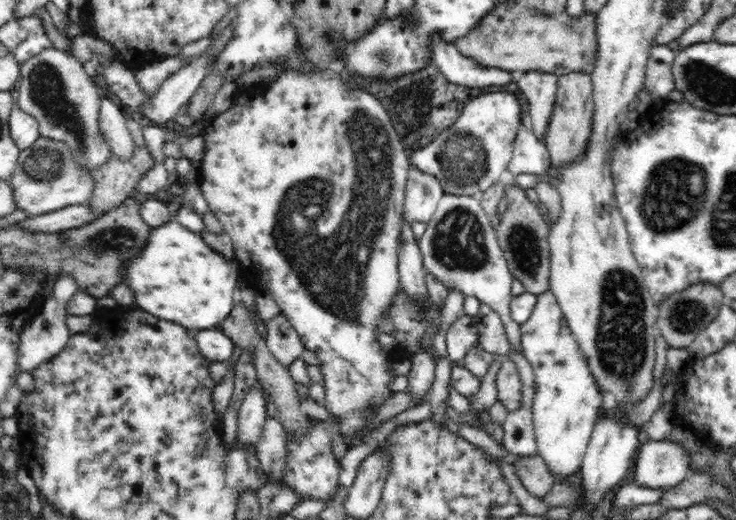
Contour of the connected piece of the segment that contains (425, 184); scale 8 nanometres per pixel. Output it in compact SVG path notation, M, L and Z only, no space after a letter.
M410 165L407 172L407 184L405 188L404 212L405 218L410 221L427 223L436 212L438 201L444 194L439 181L432 175L426 174Z

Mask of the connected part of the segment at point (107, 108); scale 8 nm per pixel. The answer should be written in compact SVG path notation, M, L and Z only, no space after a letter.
M106 98L101 100L99 109L98 125L113 154L120 160L132 158L135 143L124 118L125 108Z

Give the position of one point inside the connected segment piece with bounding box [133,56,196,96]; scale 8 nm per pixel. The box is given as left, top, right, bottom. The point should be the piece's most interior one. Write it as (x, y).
(150, 76)

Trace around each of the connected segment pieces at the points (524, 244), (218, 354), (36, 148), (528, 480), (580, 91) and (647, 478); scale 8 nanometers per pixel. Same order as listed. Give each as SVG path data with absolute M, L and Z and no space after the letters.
M514 181L505 186L507 209L501 214L499 225L496 228L497 241L504 251L508 271L514 279L518 279L527 292L540 296L548 292L551 259L549 253L549 225L546 216L539 212L537 206L528 199L526 190L514 184Z
M220 329L190 332L204 358L209 361L227 361L232 358L235 345Z
M38 137L32 146L18 153L17 169L8 178L8 181L13 190L15 205L20 210L30 214L30 216L43 215L72 205L89 204L89 198L91 197L94 186L91 171L77 166L71 157L69 146L48 137Z
M519 456L518 462L514 464L515 473L521 480L522 485L530 494L545 498L550 492L554 483L557 482L554 475L550 473L546 461L542 457L536 456Z
M570 72L558 77L555 103L549 118L543 143L550 153L552 167L561 167L579 159L586 150L591 133L591 118L594 112L593 82L591 74Z
M649 439L638 448L634 465L634 482L650 488L668 489L682 482L690 473L690 455L680 441Z

